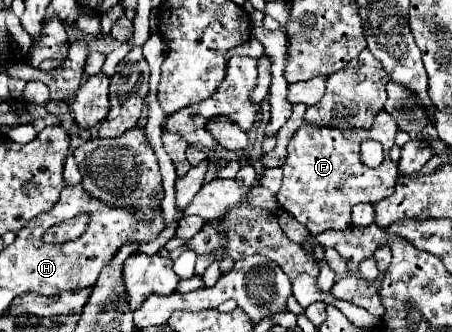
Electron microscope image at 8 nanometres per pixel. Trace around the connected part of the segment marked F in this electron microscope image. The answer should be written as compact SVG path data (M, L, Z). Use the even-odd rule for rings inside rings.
M384 110L376 116L374 126L366 132L338 132L336 128L310 128L310 124L304 124L288 144L288 160L282 166L284 178L276 200L314 236L326 230L348 228L352 224L350 214L354 204L376 204L394 192L398 182L398 168L394 168L388 152L394 146L396 130L398 126ZM364 140L378 140L384 146L384 162L378 168L368 168L360 162L358 146Z

